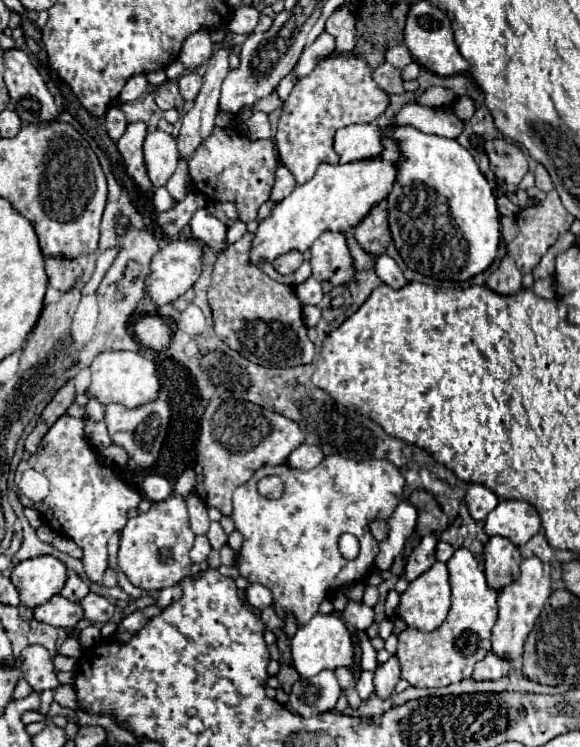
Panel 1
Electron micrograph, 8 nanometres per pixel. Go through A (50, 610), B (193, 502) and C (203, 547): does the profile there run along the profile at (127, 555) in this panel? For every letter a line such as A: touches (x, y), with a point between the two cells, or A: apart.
A: apart
B: touches (188, 516)
C: touches (190, 550)

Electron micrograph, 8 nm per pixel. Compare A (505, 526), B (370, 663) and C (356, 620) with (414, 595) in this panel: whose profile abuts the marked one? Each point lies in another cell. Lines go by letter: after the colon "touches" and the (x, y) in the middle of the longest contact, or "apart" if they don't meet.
A: apart
B: apart
C: apart

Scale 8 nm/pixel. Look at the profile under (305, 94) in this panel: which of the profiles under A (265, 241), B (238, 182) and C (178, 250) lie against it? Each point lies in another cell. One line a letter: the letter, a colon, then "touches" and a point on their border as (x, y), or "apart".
A: touches (315, 171)
B: touches (275, 149)
C: apart

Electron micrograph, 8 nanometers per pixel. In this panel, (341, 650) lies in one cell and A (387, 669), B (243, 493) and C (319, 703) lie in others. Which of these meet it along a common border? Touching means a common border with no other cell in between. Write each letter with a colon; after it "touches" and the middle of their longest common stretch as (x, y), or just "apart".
A: apart
B: touches (309, 619)
C: touches (317, 673)

